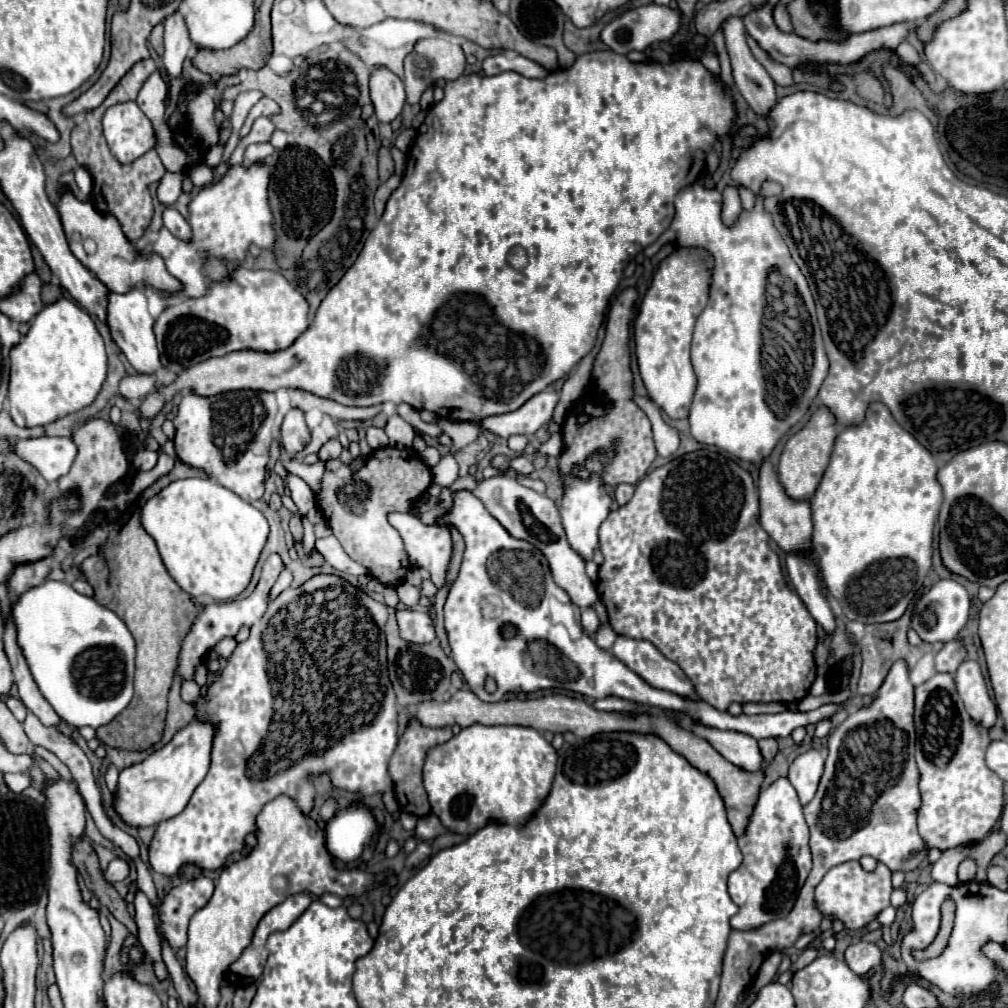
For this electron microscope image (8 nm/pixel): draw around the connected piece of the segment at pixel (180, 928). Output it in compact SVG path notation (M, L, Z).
M198 877L172 887L170 893L162 899L158 915L162 919L162 931L172 949L180 949L186 945L188 921L210 901L212 893L214 881L208 877Z

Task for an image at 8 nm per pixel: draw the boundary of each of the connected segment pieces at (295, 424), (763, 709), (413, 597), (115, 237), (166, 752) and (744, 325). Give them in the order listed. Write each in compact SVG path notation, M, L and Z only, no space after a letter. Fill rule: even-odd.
M290 409L282 421L282 447L288 455L300 453L310 441L310 429L304 421L304 413Z
M746 703L744 715L758 715L758 713L782 713L786 711L784 703Z
M402 583L402 585L398 585L396 591L398 591L400 601L402 601L406 607L414 607L414 605L418 605L418 601L420 601L420 591L418 591L416 587L412 587L410 583Z
M64 191L58 203L58 213L70 243L72 253L76 259L90 269L110 291L116 293L126 293L132 289L136 283L146 283L154 287L156 291L162 291L166 295L174 295L180 291L178 279L174 279L166 267L160 255L150 253L150 255L138 255L134 245L126 239L126 235L120 229L120 223L112 215L102 215L98 213L92 203L82 203L78 201L70 191Z
M192 721L180 729L170 743L150 753L142 763L122 769L116 793L112 795L112 807L122 821L128 827L148 827L178 815L208 773L212 739L214 727L210 723Z
M700 183L686 185L676 197L676 215L670 227L643 252L651 258L664 243L672 243L676 247L704 247L714 255L710 301L696 321L692 339L692 365L698 377L698 389L690 409L690 431L698 443L716 445L750 463L762 463L780 437L808 413L824 377L828 375L828 359L806 277L794 263L770 213L766 213L762 205L764 197L780 195L780 191L782 187L778 183L764 183L762 197L756 199L754 211L744 211L736 225L726 227L720 219L722 195L716 189L702 187ZM782 333L790 333L790 359L788 343Z

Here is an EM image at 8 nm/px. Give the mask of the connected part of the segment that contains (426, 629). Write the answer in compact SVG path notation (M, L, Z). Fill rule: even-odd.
M396 611L396 619L400 635L408 643L430 643L436 637L432 617L426 611Z

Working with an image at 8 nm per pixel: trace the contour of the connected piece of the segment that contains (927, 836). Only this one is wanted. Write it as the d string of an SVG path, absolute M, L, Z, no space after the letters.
M936 673L932 679L916 687L916 763L920 769L920 793L922 793L922 807L918 811L918 831L928 847L936 849L952 849L956 845L974 845L982 841L1002 815L1004 807L1004 793L1002 793L1002 779L986 767L984 753L986 747L992 743L988 737L988 729L978 727L974 719L966 713L960 695L956 693L956 683L952 673Z

